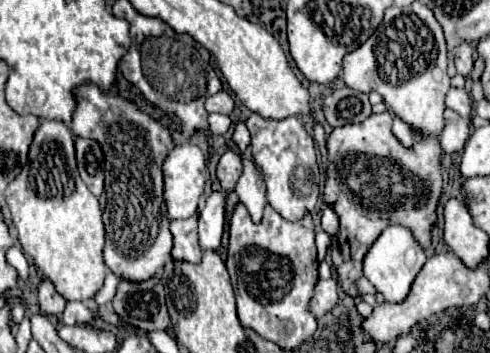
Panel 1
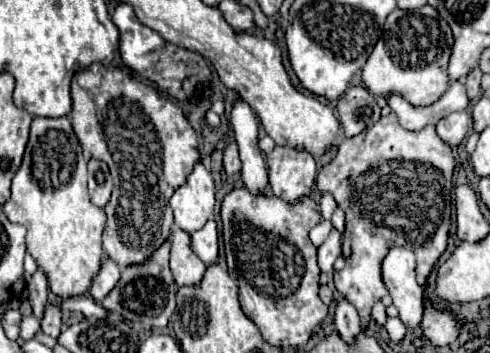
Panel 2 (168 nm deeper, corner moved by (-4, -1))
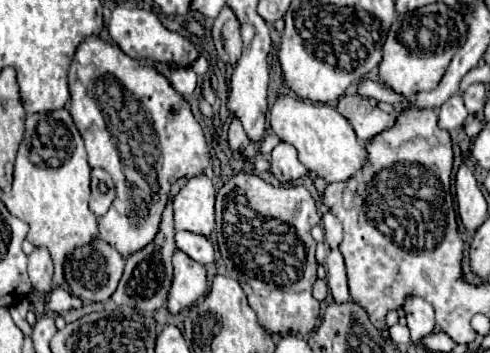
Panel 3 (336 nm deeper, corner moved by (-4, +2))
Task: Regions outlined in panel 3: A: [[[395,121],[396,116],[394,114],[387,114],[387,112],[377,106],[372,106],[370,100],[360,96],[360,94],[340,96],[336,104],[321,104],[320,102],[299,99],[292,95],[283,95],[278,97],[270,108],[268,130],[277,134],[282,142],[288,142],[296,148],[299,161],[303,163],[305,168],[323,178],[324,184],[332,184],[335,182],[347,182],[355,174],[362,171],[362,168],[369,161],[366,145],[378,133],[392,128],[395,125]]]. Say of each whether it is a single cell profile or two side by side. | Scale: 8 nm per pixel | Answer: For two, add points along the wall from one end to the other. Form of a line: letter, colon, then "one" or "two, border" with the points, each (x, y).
A: two, border (335, 104), (335, 108), (350, 124), (354, 134), (365, 145)

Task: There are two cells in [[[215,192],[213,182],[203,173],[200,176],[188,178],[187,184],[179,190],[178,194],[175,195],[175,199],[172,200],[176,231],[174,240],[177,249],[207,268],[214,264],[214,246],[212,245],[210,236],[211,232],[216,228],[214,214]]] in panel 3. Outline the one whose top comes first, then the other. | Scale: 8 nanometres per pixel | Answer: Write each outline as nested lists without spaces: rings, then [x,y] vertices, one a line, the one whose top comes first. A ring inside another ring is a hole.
[[[205,173],[188,178],[187,184],[172,200],[175,231],[210,237],[216,228],[215,192],[213,182]]]
[[[176,231],[174,240],[177,249],[186,256],[207,268],[213,266],[214,246],[210,237],[193,234],[193,232]]]

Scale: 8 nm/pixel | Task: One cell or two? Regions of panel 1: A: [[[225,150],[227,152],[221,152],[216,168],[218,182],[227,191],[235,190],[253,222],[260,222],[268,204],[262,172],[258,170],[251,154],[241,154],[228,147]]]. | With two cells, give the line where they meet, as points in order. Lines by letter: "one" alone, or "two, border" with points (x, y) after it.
A: two, border (242, 154), (241, 172), (234, 185), (235, 189)

